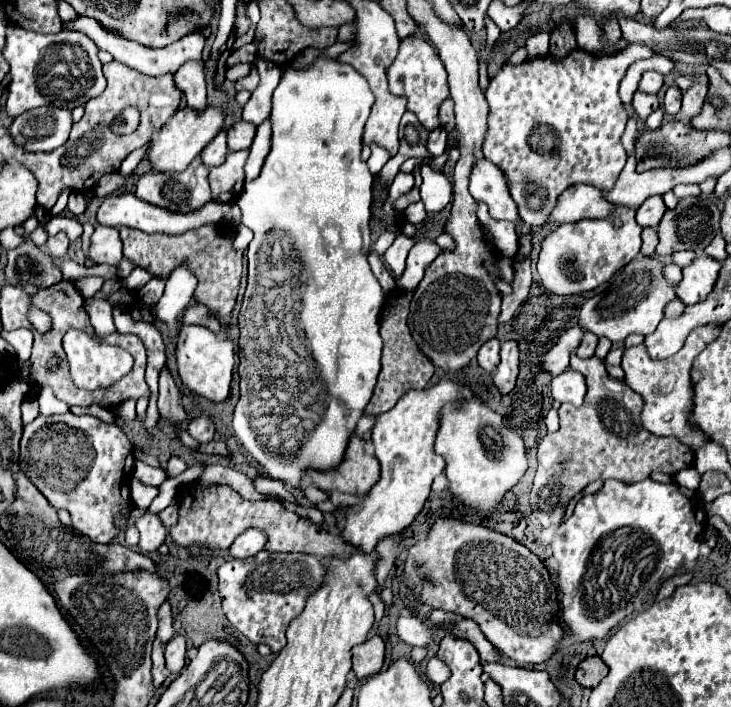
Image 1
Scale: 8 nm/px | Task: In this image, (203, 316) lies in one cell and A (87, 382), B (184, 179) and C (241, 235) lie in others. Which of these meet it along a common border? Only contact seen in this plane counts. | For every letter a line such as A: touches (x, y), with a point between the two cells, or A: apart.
A: apart
B: apart
C: apart

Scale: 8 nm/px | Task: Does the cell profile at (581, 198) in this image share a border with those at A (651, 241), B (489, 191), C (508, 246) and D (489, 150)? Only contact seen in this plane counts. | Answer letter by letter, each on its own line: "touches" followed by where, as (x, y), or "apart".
A: apart
B: apart
C: apart
D: touches (567, 188)

